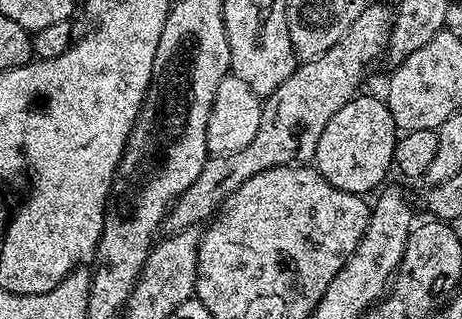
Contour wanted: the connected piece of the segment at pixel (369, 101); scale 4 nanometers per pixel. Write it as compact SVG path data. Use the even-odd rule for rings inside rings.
M358 94L327 121L323 137L319 137L315 166L331 185L352 195L368 196L386 182L385 174L393 167L393 154L399 134L391 109L384 98ZM385 179L385 180L384 180Z

